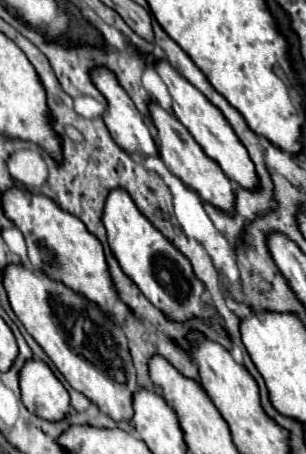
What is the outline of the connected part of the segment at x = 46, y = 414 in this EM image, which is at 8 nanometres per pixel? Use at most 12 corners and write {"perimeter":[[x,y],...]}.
{"perimeter":[[25,362],[21,398],[51,422],[69,416],[69,392],[45,362]]}

